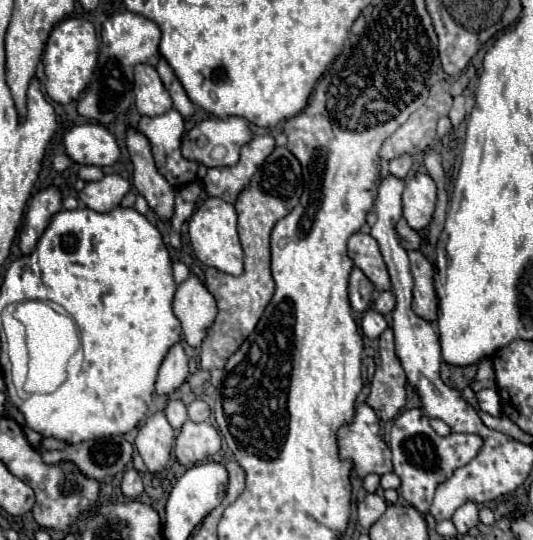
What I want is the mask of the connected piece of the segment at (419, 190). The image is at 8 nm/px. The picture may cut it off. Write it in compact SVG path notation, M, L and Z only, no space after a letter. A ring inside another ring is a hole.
M415 174L413 178L407 178L403 192L403 216L413 230L421 232L431 222L435 202L437 188L431 176Z

